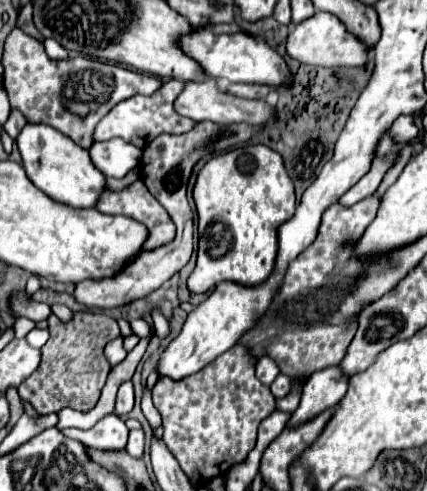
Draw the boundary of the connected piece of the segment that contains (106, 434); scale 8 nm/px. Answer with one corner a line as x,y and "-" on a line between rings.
112,412
98,420
96,426
92,426
90,430
64,428
62,434
72,440
80,440
86,446
94,446
98,450
122,450
126,446
128,428
124,420

